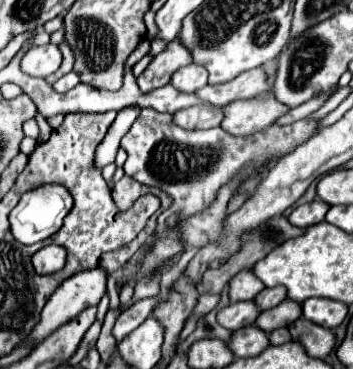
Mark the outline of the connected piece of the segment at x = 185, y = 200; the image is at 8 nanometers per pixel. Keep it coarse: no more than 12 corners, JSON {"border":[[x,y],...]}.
{"border":[[143,108],[125,174],[171,196],[141,270],[183,250],[165,220],[205,210],[245,164],[279,158],[315,120],[249,138],[183,130]]}

